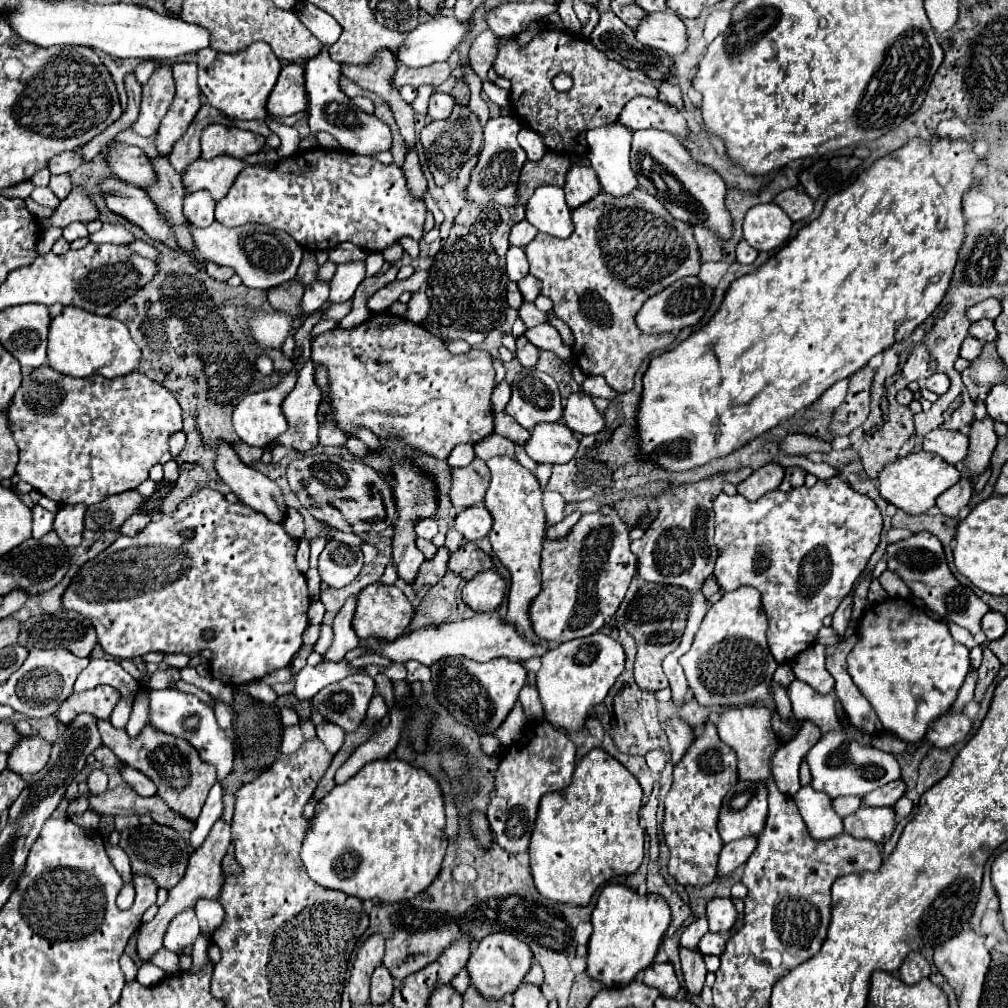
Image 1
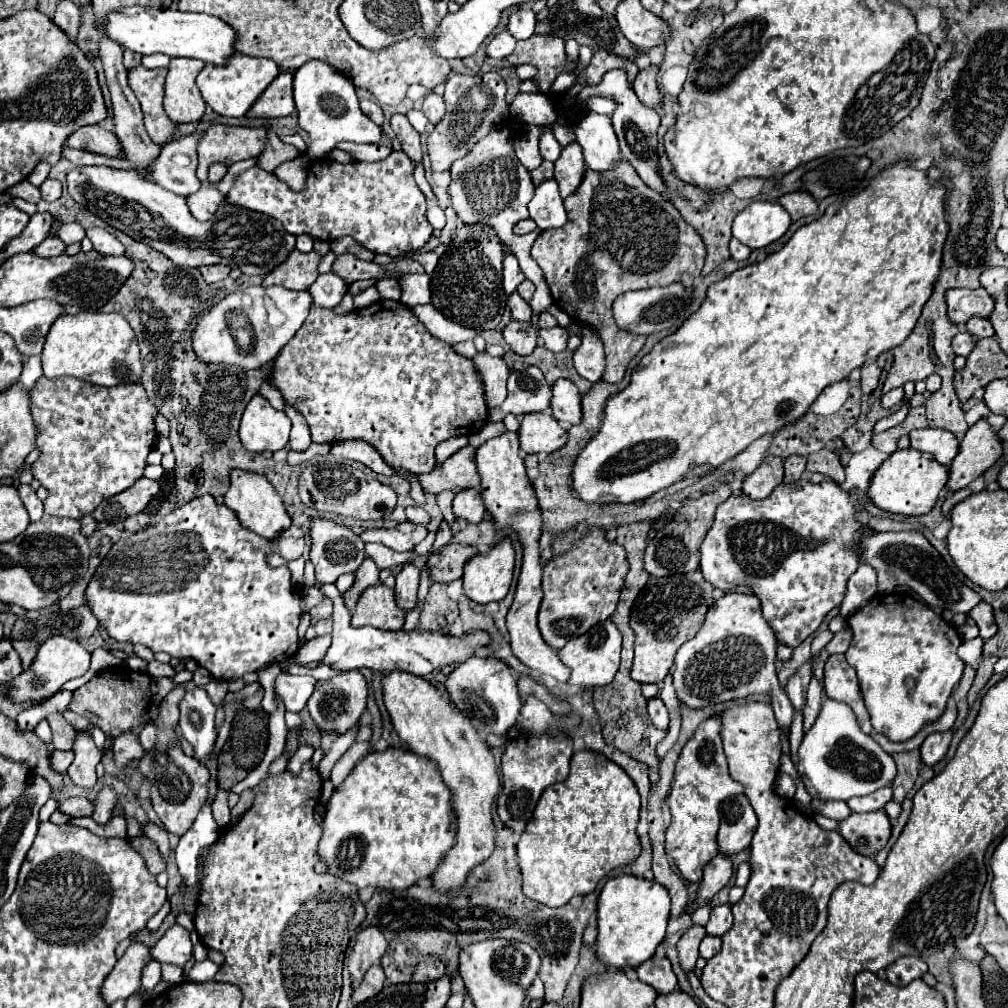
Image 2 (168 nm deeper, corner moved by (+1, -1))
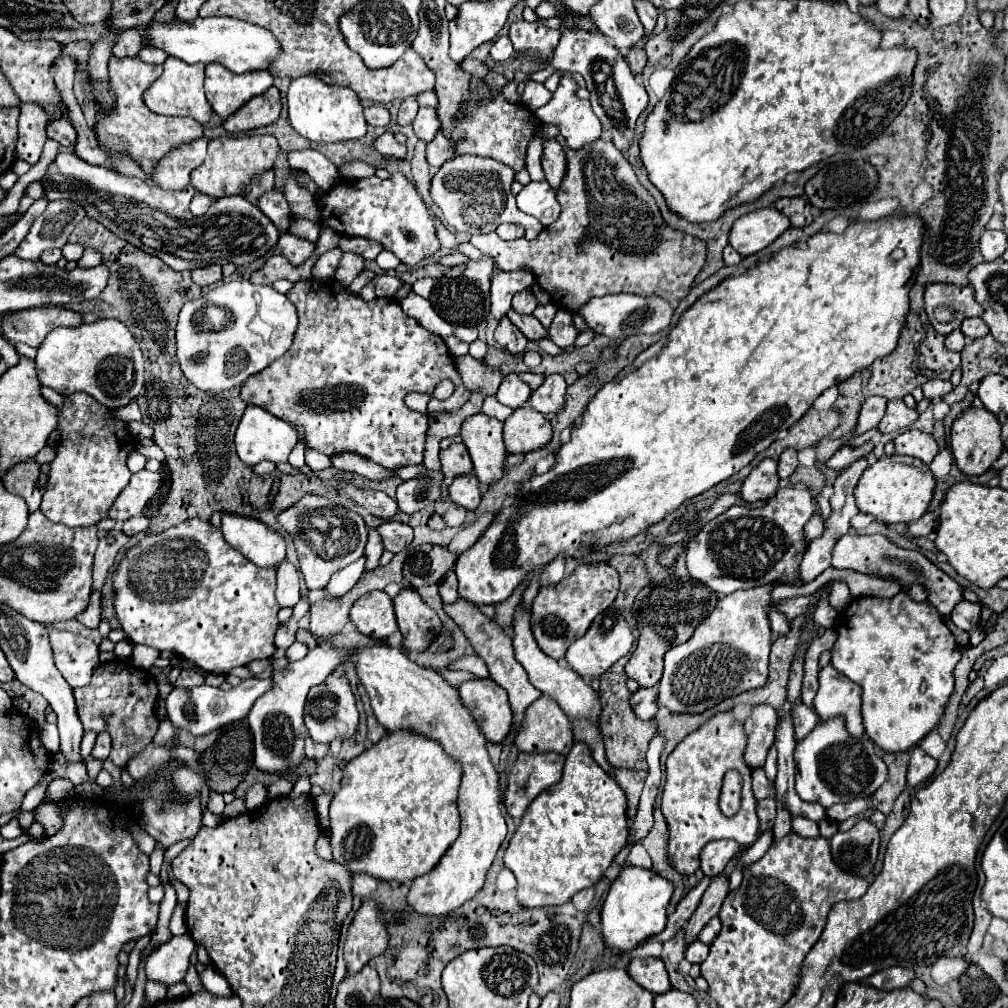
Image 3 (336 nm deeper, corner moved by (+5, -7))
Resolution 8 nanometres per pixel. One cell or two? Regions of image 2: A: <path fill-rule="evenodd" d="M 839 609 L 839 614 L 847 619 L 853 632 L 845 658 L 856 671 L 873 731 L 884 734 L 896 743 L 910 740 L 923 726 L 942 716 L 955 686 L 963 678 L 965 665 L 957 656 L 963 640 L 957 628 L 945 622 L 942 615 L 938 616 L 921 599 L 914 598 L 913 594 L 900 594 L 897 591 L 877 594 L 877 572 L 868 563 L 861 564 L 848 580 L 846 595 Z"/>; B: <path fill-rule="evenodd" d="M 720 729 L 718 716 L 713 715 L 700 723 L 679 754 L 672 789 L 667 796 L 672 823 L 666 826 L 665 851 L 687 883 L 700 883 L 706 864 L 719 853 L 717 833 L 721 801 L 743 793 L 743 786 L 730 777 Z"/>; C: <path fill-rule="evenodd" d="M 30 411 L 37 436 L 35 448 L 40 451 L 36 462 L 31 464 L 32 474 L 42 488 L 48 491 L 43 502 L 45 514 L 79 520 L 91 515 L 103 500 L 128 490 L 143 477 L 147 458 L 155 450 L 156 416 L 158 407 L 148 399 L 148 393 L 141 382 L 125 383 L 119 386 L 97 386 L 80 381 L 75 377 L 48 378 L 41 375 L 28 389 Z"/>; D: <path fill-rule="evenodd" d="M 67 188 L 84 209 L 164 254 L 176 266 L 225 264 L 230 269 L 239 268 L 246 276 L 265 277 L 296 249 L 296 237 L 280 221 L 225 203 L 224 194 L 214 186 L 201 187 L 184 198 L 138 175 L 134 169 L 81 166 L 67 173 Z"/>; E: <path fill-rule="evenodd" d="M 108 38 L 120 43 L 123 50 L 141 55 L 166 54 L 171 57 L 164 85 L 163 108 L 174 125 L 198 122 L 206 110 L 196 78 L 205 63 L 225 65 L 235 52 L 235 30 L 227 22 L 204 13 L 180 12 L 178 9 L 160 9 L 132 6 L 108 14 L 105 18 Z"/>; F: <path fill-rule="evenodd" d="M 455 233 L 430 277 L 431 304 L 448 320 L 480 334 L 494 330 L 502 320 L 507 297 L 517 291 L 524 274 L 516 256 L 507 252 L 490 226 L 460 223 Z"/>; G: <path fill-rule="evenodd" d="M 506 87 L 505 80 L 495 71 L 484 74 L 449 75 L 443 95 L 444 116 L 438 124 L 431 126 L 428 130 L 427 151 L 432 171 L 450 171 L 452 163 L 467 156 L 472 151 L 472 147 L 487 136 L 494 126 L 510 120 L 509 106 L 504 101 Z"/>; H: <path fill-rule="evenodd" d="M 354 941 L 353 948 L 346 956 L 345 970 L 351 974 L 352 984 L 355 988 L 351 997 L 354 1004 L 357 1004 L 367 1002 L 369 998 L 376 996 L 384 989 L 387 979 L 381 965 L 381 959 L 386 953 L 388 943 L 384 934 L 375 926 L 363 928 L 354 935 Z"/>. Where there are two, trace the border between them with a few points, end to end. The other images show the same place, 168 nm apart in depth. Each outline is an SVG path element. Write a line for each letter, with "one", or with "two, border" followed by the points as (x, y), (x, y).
A: two, border (877, 594), (862, 605), (847, 619)
B: one
C: one
D: two, border (186, 198), (189, 211), (200, 221), (206, 221), (224, 203)
E: two, border (171, 58), (185, 56), (205, 62)
F: two, border (506, 251), (502, 261), (501, 283), (504, 292), (508, 295)
G: one
H: two, border (380, 965), (373, 965), (363, 975), (358, 985), (354, 987)

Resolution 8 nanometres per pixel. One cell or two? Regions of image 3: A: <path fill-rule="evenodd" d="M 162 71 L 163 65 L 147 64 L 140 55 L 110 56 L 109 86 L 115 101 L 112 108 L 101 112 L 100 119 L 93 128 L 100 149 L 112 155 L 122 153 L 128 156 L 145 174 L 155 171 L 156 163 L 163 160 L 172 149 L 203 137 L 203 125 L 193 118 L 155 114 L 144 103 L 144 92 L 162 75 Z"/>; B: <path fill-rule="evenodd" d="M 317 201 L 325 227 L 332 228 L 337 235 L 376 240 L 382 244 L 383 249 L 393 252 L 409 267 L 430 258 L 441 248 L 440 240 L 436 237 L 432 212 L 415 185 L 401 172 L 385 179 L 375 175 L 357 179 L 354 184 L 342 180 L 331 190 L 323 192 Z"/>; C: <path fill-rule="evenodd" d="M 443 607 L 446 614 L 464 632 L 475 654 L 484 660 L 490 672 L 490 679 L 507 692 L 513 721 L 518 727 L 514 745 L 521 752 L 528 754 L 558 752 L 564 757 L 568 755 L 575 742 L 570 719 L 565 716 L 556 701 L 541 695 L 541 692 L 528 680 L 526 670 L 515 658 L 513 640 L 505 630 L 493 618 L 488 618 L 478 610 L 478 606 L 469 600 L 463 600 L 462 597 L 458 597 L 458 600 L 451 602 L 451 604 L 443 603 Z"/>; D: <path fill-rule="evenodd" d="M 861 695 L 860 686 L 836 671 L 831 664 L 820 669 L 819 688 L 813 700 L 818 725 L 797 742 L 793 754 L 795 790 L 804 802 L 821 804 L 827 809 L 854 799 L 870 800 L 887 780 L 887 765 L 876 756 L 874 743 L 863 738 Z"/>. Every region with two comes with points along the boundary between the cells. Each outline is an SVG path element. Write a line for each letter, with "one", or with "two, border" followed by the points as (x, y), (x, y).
A: one
B: one
C: two, border (541, 695), (523, 711), (523, 717), (519, 721), (518, 728)
D: two, border (819, 721), (839, 716), (844, 722), (844, 727), (851, 735), (856, 738), (862, 738)

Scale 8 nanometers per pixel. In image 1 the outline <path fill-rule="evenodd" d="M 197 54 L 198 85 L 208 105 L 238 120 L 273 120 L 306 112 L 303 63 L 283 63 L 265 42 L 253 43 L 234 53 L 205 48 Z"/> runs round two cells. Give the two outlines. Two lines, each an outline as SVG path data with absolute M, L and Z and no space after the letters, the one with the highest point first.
M265 42L253 43L234 53L223 53L205 48L197 54L198 85L208 105L219 109L225 116L238 120L267 120L266 104L273 86L280 77L283 62Z
M283 63L280 77L277 79L273 90L270 93L266 109L268 119L273 120L278 117L286 117L298 114L299 112L306 112L306 92L305 92L305 70L303 63Z

